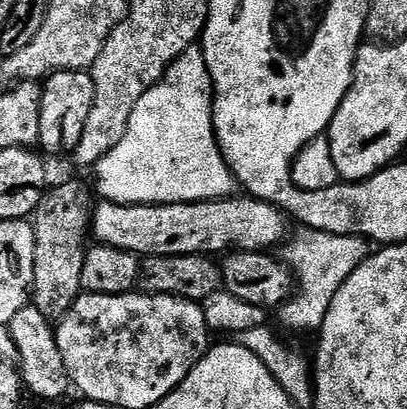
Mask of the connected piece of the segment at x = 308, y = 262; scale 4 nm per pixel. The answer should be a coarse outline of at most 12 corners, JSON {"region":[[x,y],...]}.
{"region":[[309,229],[285,244],[296,290],[280,314],[317,332],[368,258],[357,235]]}

